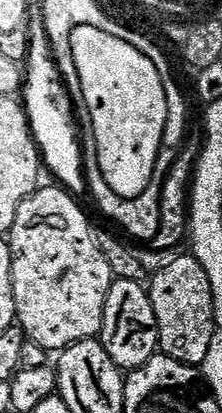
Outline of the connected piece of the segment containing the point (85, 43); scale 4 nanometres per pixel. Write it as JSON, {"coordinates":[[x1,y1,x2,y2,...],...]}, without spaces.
{"coordinates":[[93,27,75,33,75,55,79,63,77,85,83,93,82,102,87,105,87,114,95,114,92,124,95,134,101,134,99,158,103,158,103,174,107,174,107,182,111,182,119,194,139,194,139,190,147,186,147,178,151,178,151,162,157,162,157,156,163,150,163,133,167,127,164,75,160,69,152,69,130,46,101,34]]}

